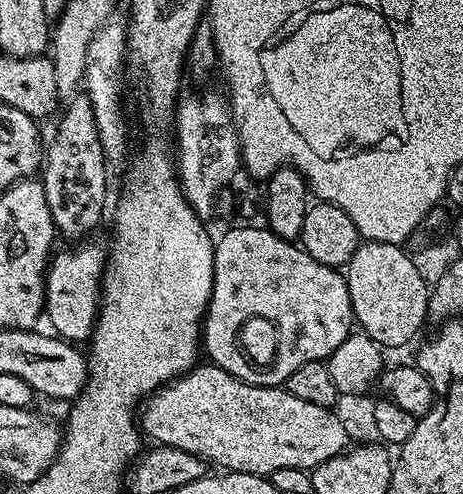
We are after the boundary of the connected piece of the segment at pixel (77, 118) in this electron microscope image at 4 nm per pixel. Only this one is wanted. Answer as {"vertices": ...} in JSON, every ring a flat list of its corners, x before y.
{"vertices":[[85,92,69,98,52,143,47,144,40,180,57,232,71,241,83,240,102,219,108,191,108,162,100,143,95,112]]}

